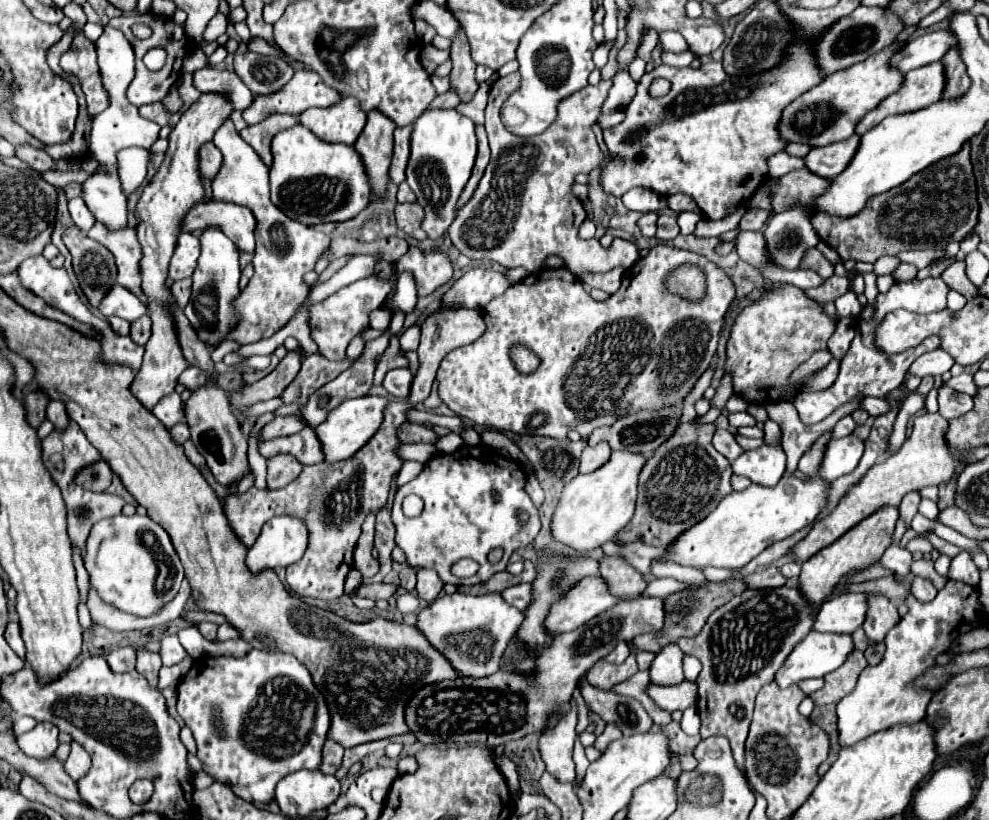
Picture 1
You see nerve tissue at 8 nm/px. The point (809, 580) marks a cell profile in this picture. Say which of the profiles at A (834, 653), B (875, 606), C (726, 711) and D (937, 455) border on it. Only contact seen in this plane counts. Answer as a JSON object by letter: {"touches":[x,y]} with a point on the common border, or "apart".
{"A":"apart","B":"apart","C":{"touches":[806,596]},"D":{"touches":[849,529]}}

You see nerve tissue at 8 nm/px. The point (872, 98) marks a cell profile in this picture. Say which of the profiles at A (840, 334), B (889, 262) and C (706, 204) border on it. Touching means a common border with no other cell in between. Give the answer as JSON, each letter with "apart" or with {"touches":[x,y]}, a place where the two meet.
{"A":"apart","B":"apart","C":{"touches":[787,105]}}

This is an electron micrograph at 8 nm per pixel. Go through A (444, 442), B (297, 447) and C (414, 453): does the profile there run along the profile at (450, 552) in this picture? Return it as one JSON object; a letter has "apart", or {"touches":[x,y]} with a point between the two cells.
{"A":{"touches":[451,452]},"B":"apart","C":{"touches":[430,456]}}

